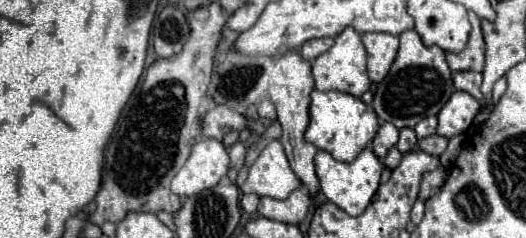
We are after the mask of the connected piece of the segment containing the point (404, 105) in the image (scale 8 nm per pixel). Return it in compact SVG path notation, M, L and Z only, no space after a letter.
M405 31L399 35L399 39L401 45L397 59L389 75L375 89L373 109L381 121L389 121L397 129L403 129L415 127L427 115L437 115L455 87L441 47L425 47L421 35L417 35L415 31Z

